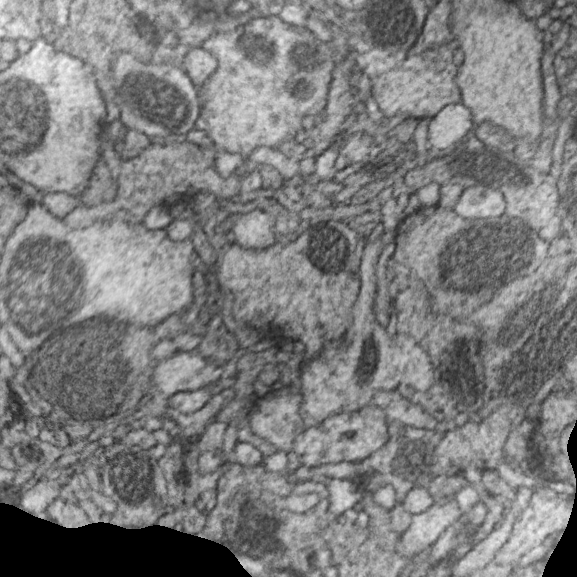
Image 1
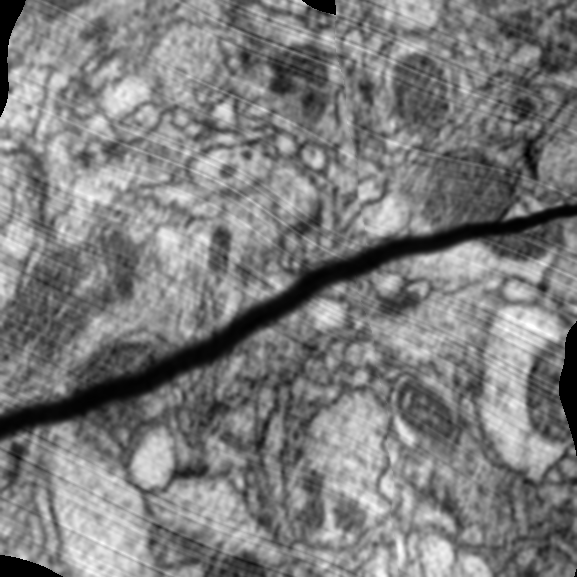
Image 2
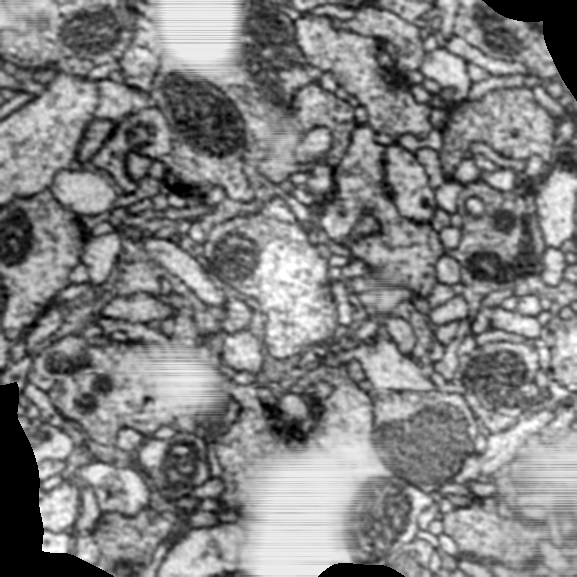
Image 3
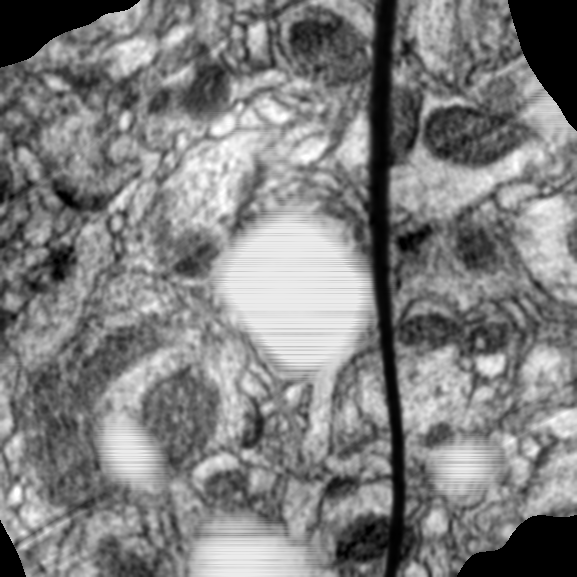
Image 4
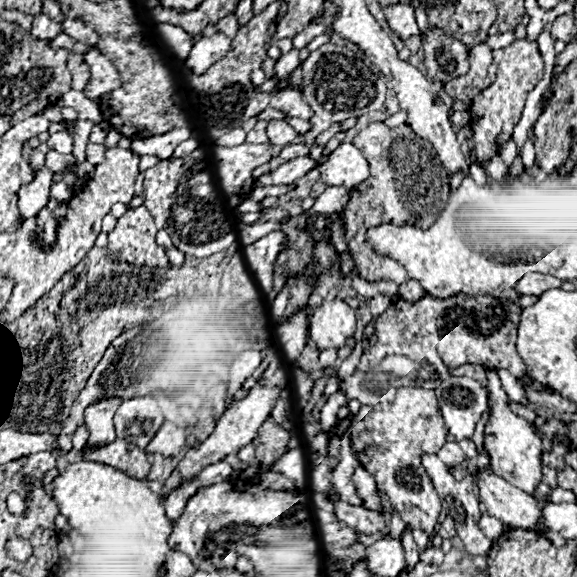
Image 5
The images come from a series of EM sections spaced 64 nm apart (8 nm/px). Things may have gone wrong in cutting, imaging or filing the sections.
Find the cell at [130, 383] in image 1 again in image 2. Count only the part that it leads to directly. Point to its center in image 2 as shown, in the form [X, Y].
[456, 202]

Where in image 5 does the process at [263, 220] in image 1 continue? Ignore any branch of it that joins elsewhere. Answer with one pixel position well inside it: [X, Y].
[334, 322]

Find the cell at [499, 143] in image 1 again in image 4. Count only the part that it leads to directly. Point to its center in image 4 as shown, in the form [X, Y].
[229, 519]

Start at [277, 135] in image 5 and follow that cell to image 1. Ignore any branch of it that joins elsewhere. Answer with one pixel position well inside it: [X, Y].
[208, 464]

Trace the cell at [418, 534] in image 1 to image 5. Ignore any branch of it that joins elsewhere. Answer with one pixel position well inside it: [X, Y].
[61, 140]

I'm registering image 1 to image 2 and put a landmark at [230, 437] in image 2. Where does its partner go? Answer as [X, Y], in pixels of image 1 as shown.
[368, 144]

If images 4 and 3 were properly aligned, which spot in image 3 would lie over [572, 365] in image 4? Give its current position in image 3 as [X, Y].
[122, 523]

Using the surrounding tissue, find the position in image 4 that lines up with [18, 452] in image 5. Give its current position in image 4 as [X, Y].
[102, 541]

